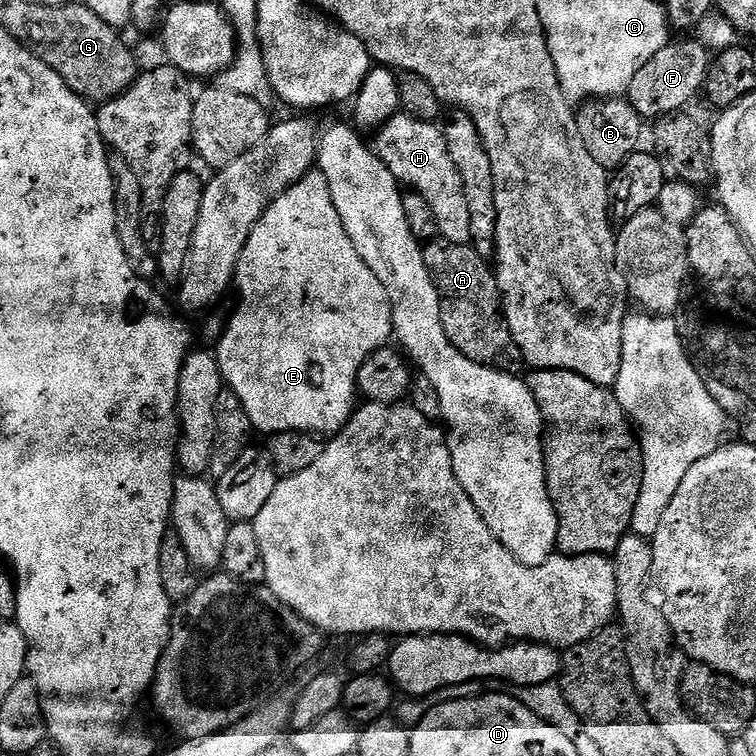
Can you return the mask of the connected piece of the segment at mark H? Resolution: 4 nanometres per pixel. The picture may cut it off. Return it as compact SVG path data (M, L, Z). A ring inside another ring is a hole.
M397 114L379 129L377 136L378 140L374 143L377 156L403 187L424 196L431 203L439 235L452 244L469 245L472 235L474 236L469 203L460 172L450 158L443 127L437 126L431 120Z

